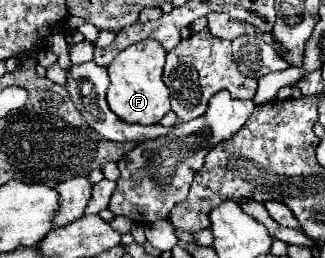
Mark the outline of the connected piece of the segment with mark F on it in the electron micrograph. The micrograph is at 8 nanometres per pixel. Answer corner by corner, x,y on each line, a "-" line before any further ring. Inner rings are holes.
140,40
126,50
122,50
110,64
110,86
108,86
108,106
110,110
128,124
158,124
164,114
170,112
168,88
162,82
166,52
156,40

